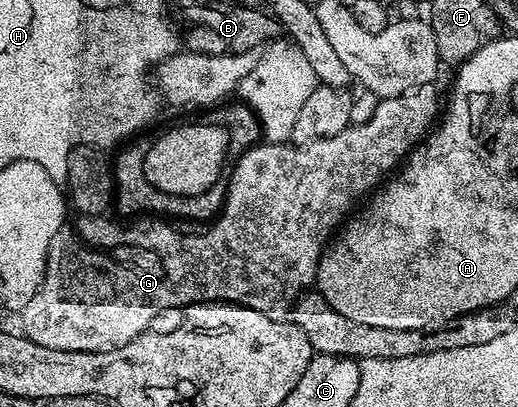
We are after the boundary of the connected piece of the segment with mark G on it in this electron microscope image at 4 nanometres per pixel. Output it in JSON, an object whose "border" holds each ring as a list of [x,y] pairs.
{"border":[[[436,83],[425,84],[421,88],[413,89],[411,92],[404,92],[402,96],[387,98],[386,100],[380,99],[378,109],[375,110],[375,114],[370,119],[361,123],[354,123],[352,126],[344,128],[339,134],[335,134],[326,140],[312,140],[310,144],[304,146],[294,146],[289,142],[283,144],[258,142],[244,149],[240,153],[241,157],[238,158],[237,165],[233,168],[233,177],[228,177],[225,203],[216,219],[206,227],[210,227],[206,232],[180,232],[176,228],[176,226],[178,227],[176,223],[165,218],[141,218],[138,219],[141,220],[138,224],[116,224],[113,220],[105,220],[109,218],[104,215],[87,216],[81,214],[76,217],[78,220],[70,219],[62,224],[60,230],[53,236],[53,241],[49,247],[49,257],[45,263],[45,276],[41,279],[39,290],[35,290],[31,302],[27,302],[27,306],[20,309],[19,316],[21,316],[22,328],[20,328],[20,331],[25,339],[35,342],[39,346],[47,346],[51,350],[103,352],[107,348],[123,346],[127,342],[139,338],[144,332],[150,331],[152,324],[149,323],[160,312],[165,312],[168,308],[182,307],[181,309],[184,309],[194,302],[239,302],[245,308],[254,308],[268,316],[274,318],[284,317],[286,315],[285,311],[288,308],[290,311],[298,297],[316,281],[317,264],[321,261],[321,253],[325,251],[331,237],[338,231],[343,217],[354,211],[353,203],[360,196],[366,195],[365,197],[368,197],[408,157],[409,153],[429,135],[435,121],[438,119],[437,103],[440,102],[441,96],[437,93],[437,87]]]}

